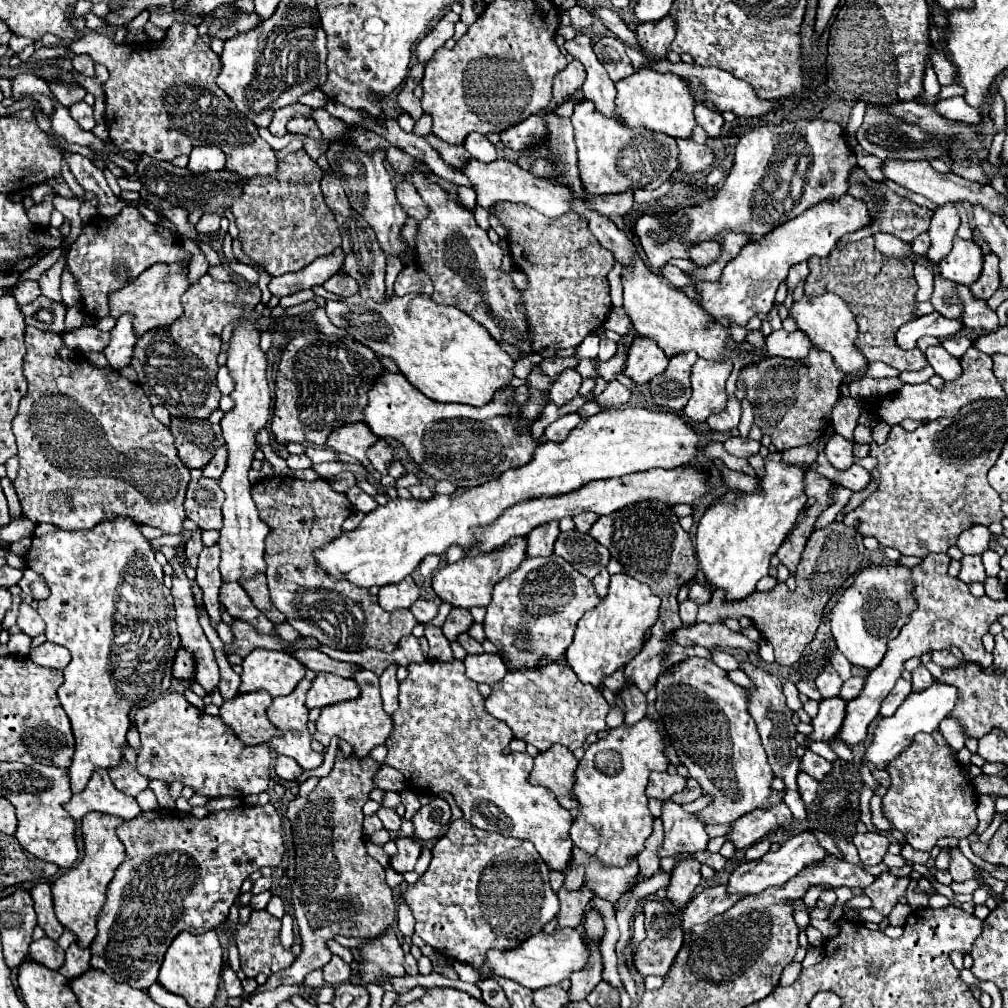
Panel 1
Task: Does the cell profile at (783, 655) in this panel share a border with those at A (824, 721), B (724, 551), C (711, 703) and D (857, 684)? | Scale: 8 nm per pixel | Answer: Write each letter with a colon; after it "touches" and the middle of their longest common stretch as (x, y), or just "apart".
A: apart
B: touches (732, 603)
C: apart
D: apart

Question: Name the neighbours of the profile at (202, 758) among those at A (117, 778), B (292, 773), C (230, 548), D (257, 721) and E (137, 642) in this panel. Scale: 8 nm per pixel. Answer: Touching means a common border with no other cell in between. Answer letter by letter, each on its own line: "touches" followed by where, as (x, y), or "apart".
A: touches (136, 768)
B: touches (273, 764)
C: apart
D: touches (236, 736)
E: touches (156, 698)

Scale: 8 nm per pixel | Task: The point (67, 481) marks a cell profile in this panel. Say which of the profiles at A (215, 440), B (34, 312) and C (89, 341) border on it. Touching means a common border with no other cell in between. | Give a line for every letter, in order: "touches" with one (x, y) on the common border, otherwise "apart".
A: touches (176, 450)
B: touches (43, 330)
C: touches (70, 348)

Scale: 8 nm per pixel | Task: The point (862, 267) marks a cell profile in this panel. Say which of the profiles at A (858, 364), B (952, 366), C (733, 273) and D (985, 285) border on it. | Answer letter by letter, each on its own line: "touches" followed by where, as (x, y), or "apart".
A: touches (852, 315)
B: touches (926, 357)
C: touches (821, 256)
D: apart

